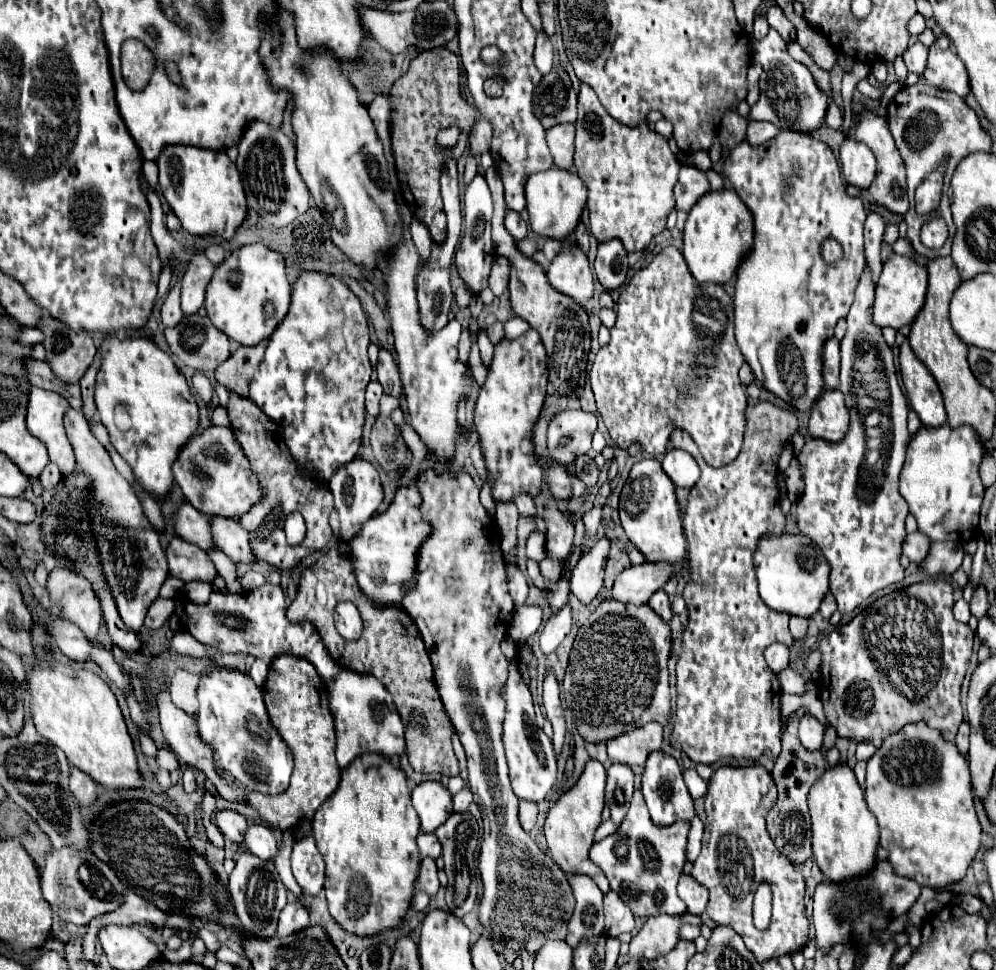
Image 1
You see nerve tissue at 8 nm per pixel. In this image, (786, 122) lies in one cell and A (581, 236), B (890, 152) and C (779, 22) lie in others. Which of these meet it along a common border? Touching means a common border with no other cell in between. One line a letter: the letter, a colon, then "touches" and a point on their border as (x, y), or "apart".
A: apart
B: apart
C: touches (778, 33)

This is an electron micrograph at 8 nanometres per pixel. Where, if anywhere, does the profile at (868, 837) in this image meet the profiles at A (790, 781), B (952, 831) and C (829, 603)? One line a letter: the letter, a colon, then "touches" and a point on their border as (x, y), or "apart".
A: touches (809, 812)
B: touches (871, 813)
C: apart

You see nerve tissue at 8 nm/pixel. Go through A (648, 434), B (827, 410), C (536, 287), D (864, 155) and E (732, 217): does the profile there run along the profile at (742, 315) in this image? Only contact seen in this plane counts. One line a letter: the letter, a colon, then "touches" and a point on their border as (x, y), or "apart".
A: touches (737, 344)
B: touches (816, 399)
C: apart
D: touches (840, 170)
E: touches (752, 227)

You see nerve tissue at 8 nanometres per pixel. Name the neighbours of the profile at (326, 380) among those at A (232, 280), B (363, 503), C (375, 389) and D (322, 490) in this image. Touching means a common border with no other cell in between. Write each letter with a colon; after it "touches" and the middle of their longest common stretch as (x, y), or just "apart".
A: touches (287, 310)
B: touches (339, 466)
C: touches (364, 396)
D: touches (284, 443)

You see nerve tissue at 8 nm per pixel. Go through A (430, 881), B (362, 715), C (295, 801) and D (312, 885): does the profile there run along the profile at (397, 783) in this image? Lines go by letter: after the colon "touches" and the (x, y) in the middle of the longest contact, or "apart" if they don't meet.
A: touches (417, 874)
B: touches (367, 752)
C: touches (330, 795)
D: touches (321, 857)

